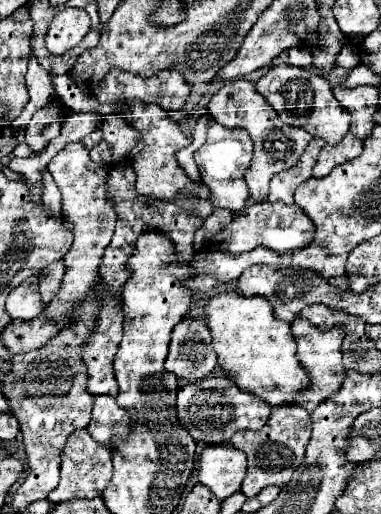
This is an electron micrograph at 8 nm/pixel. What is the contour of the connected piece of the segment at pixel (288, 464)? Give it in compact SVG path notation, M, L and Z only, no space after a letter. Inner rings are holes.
M280 407L280 409L272 409L268 423L258 429L258 431L238 431L232 435L230 443L244 451L248 457L248 475L244 479L242 485L242 493L244 497L256 497L264 487L270 485L278 485L284 487L290 477L292 471L300 467L304 453L306 453L306 445L310 441L310 415L306 409L302 407Z

